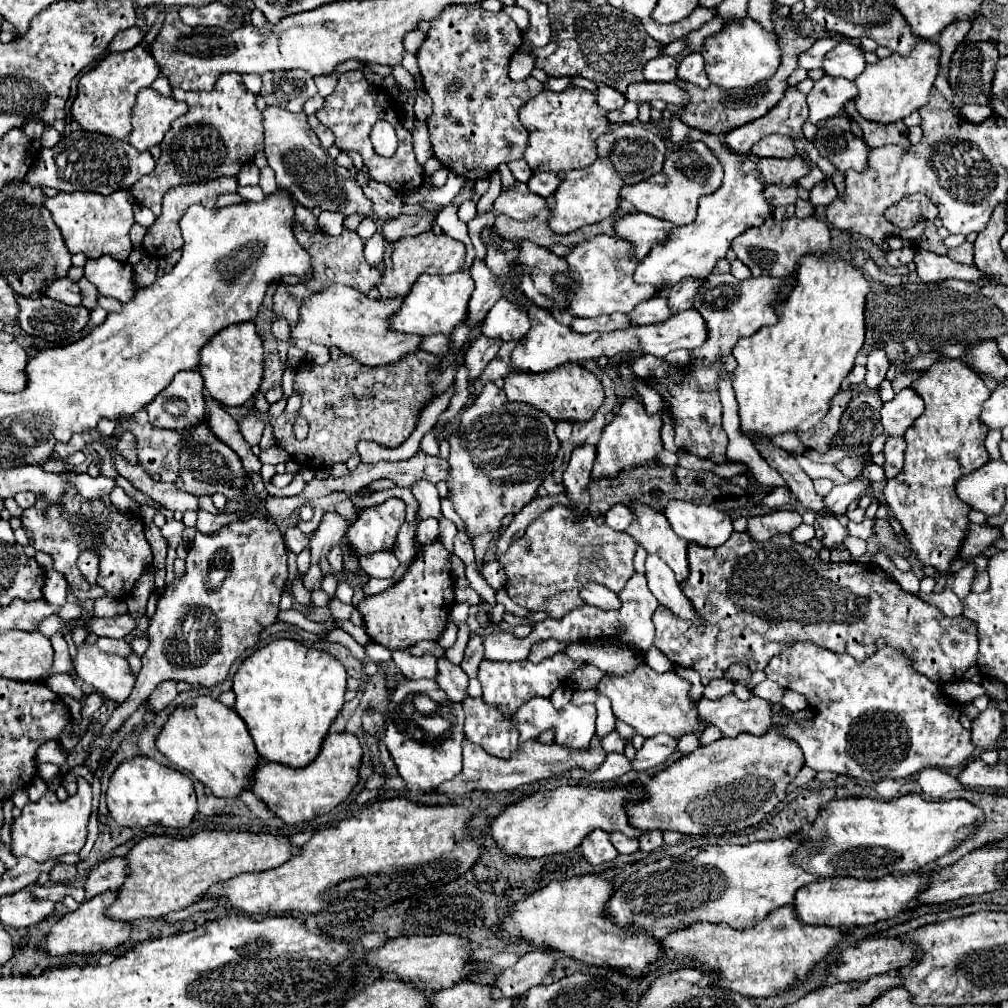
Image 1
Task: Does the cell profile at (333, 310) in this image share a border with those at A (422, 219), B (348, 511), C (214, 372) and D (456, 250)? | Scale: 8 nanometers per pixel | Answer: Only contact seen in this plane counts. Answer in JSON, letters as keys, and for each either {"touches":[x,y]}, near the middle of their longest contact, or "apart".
{"A":"apart","B":"apart","C":"apart","D":{"touches":[388,298]}}

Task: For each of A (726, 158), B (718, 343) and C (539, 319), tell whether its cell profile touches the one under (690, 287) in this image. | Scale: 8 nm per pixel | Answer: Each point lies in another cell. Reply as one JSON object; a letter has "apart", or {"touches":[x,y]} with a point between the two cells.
{"A":{"touches":[685,277]},"B":{"touches":[696,293]},"C":{"touches":[682,311]}}

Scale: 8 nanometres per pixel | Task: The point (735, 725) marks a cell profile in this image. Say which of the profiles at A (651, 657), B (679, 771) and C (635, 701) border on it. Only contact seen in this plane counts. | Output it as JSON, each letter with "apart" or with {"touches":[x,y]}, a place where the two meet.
{"A":"apart","B":{"touches":[749,733]},"C":{"touches":[700,715]}}

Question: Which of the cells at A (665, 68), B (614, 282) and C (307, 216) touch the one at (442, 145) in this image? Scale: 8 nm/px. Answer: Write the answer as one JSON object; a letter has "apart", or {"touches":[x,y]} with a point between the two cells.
{"A":"apart","B":"apart","C":"apart"}

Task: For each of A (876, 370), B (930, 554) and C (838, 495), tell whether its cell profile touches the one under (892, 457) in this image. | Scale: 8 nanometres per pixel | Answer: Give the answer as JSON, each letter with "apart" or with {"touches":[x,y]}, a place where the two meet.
{"A":"apart","B":{"touches":[903,460]},"C":"apart"}

